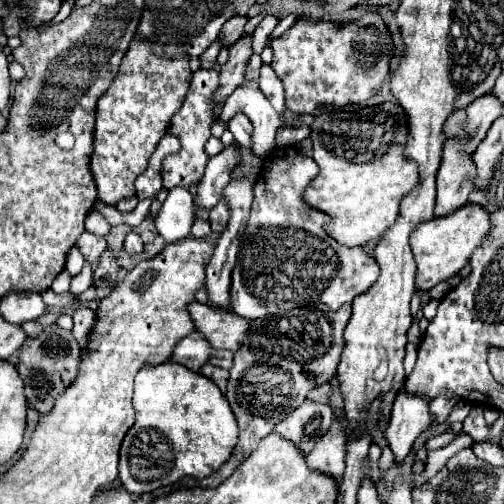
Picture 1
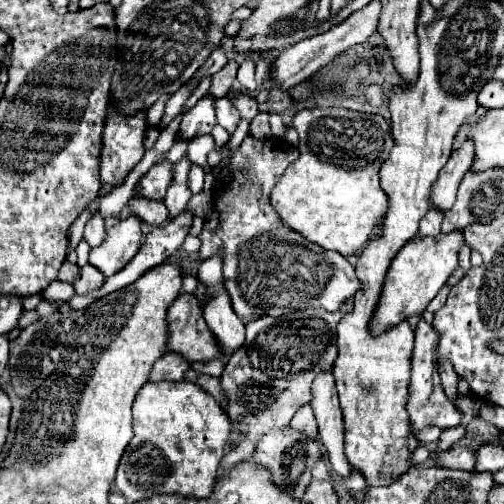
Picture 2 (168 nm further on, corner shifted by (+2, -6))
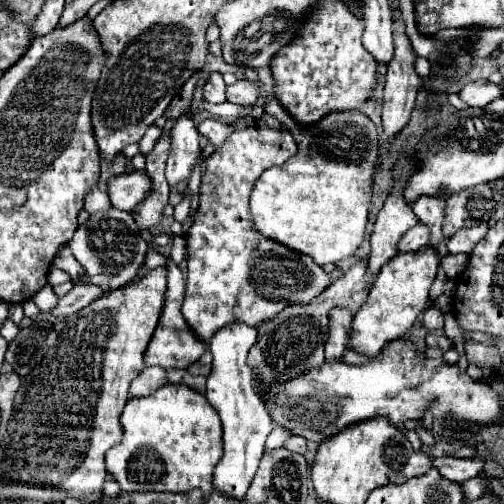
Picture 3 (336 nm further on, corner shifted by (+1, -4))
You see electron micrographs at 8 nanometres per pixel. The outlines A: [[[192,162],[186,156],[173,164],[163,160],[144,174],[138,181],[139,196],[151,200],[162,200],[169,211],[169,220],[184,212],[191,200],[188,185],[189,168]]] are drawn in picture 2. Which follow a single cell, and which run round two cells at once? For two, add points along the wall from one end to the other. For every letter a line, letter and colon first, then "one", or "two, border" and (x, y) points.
A: two, border (174, 164), (172, 181), (165, 190), (162, 200)

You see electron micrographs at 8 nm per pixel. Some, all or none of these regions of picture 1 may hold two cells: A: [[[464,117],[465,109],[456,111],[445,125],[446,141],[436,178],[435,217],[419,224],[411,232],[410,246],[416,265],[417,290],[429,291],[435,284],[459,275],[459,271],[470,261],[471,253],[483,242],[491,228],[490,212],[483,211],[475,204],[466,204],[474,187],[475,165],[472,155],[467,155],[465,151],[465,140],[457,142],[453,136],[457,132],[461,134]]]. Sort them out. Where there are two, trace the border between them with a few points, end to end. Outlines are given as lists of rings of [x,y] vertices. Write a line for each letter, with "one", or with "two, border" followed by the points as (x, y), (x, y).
A: two, border (466, 205), (462, 205), (446, 215), (435, 217)

